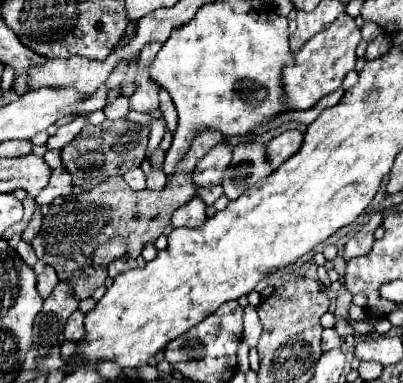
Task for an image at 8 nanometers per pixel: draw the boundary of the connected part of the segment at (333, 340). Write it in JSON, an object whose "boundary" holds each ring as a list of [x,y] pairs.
{"boundary":[[[326,328],[326,330],[322,332],[322,350],[326,352],[326,350],[340,348],[340,346],[342,346],[342,340],[340,340],[340,336],[336,334],[336,330],[332,330],[332,328]]]}

